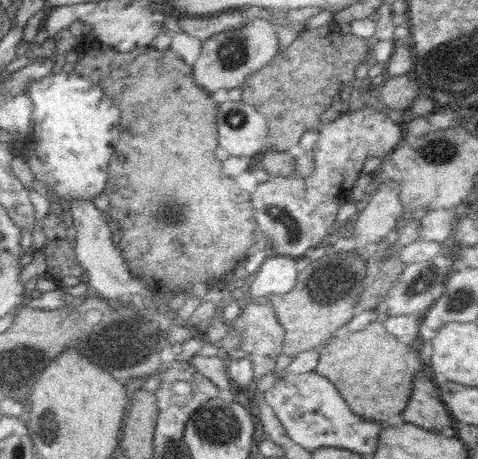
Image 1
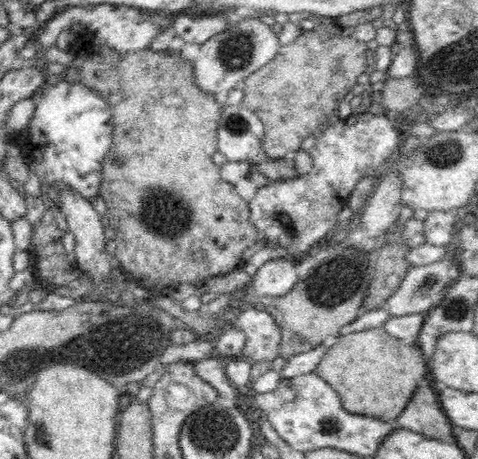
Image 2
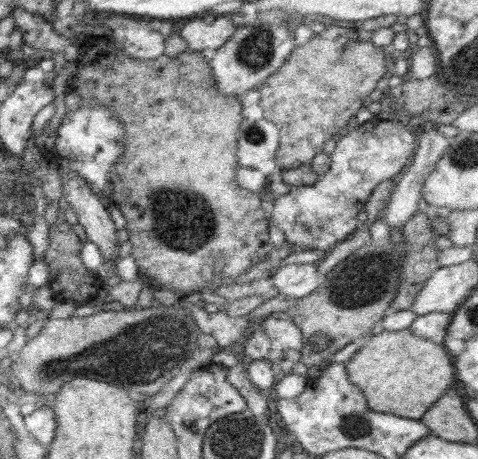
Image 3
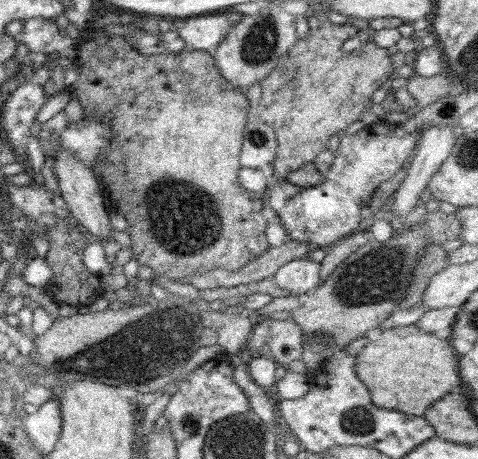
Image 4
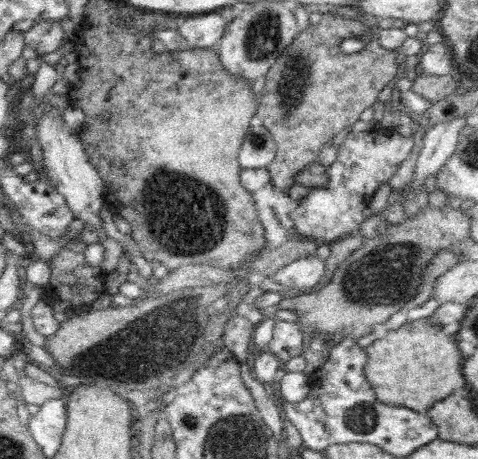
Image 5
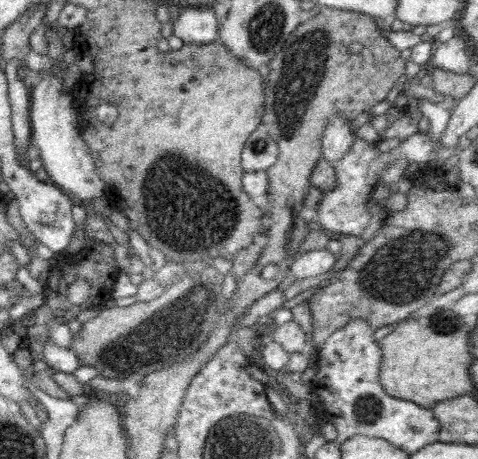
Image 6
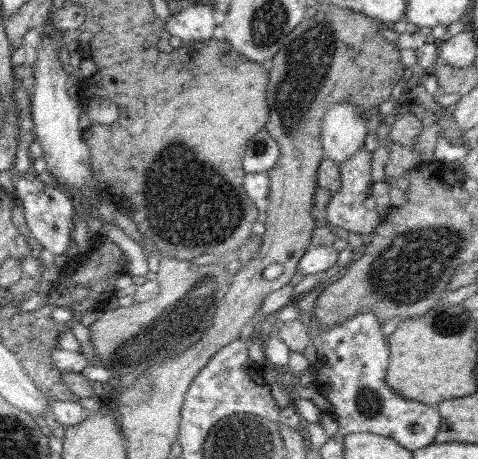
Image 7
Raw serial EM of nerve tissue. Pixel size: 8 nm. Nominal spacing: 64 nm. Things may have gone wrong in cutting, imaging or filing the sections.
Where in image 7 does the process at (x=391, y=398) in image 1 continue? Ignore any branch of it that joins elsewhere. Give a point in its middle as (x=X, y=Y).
(x=433, y=359)

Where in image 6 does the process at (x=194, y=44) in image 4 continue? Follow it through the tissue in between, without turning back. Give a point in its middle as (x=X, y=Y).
(x=199, y=25)

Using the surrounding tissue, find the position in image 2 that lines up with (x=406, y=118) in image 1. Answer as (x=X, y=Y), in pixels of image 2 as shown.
(x=403, y=122)

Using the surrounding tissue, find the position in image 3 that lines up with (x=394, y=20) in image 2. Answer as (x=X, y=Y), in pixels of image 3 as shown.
(x=407, y=23)

